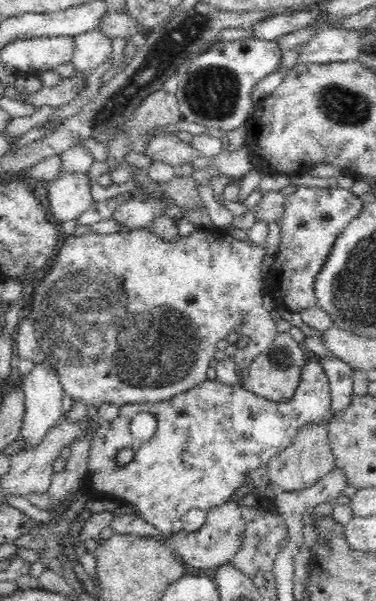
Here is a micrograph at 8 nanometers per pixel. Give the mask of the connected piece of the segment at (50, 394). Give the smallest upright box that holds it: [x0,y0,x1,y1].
[18,363,63,447]

